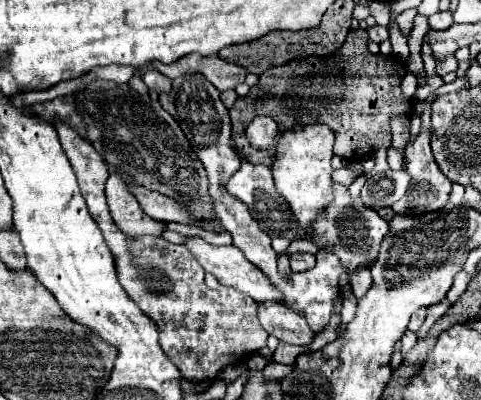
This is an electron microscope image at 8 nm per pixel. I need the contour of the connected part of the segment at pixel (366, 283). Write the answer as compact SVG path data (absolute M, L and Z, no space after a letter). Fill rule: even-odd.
M364 269L364 271L354 273L354 275L350 277L350 285L352 285L352 289L354 289L354 295L356 295L356 297L362 297L362 295L370 289L370 285L372 285L372 275L370 275L370 271Z

